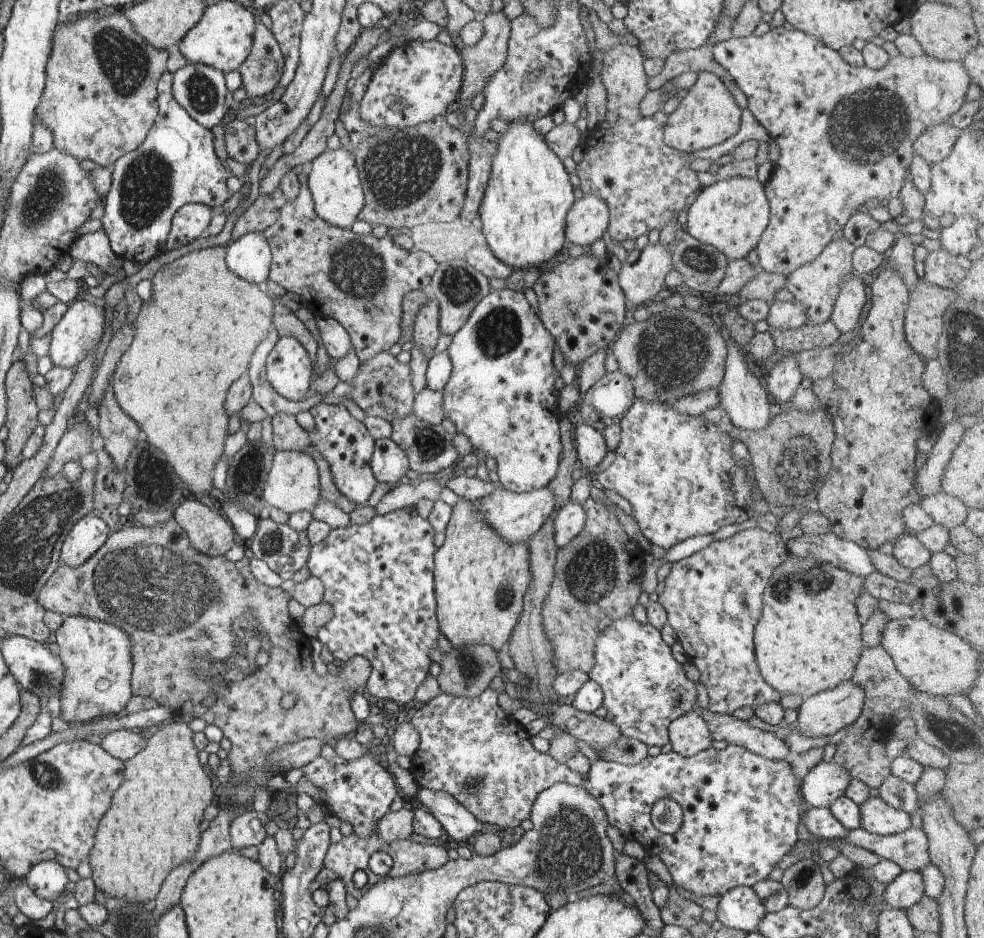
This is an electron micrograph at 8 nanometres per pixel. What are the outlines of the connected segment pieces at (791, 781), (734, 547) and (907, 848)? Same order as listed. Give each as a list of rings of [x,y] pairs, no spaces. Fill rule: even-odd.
[[[728,745],[724,750],[717,750],[711,746],[709,749],[691,757],[683,757],[674,751],[660,753],[657,756],[648,755],[642,762],[635,765],[623,765],[616,761],[606,761],[599,758],[589,768],[587,779],[583,786],[604,807],[607,822],[610,826],[618,828],[621,834],[627,839],[638,841],[650,856],[658,856],[666,864],[674,883],[682,886],[682,888],[688,890],[688,892],[692,892],[696,896],[722,896],[731,888],[736,888],[736,886],[752,887],[758,881],[768,879],[768,874],[772,872],[772,868],[778,866],[783,858],[791,852],[796,842],[798,842],[798,825],[801,823],[801,804],[803,798],[799,791],[799,780],[793,771],[792,765],[785,760],[770,760],[769,758],[752,754],[749,750],[738,745]],[[664,797],[670,797],[676,800],[684,811],[683,823],[671,835],[656,830],[656,827],[651,821],[651,808],[654,802]]]
[[[756,527],[742,530],[725,540],[712,541],[682,559],[682,562],[673,563],[665,578],[664,590],[657,601],[666,609],[667,623],[675,630],[677,642],[682,644],[687,658],[701,672],[700,682],[708,691],[709,710],[713,713],[732,715],[738,708],[750,707],[754,710],[760,705],[781,701],[781,694],[764,680],[759,671],[753,632],[762,614],[762,597],[770,575],[787,557],[783,534]]]
[[[861,826],[850,829],[849,833],[839,839],[821,842],[818,850],[830,845],[838,850],[836,842],[854,845],[876,853],[882,859],[898,863],[903,871],[919,871],[930,863],[929,840],[922,828],[911,826],[906,830],[891,835],[869,833]]]

